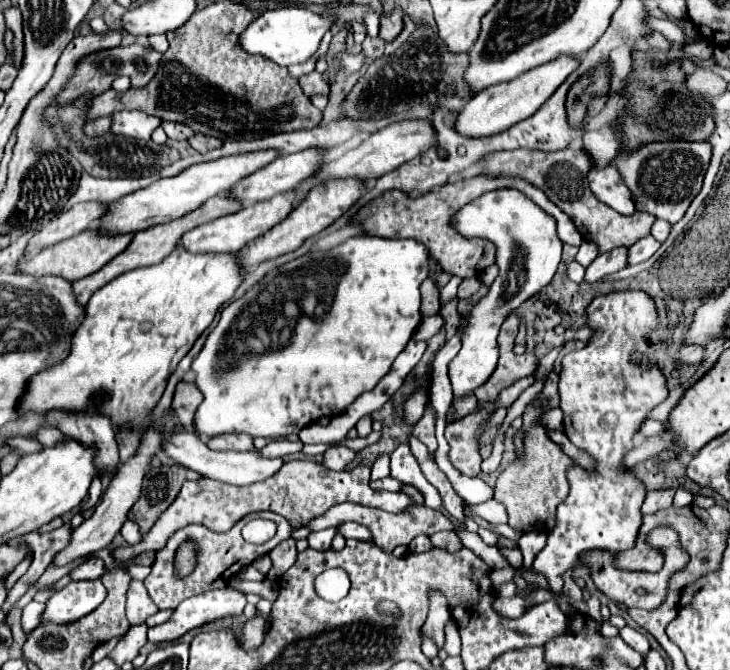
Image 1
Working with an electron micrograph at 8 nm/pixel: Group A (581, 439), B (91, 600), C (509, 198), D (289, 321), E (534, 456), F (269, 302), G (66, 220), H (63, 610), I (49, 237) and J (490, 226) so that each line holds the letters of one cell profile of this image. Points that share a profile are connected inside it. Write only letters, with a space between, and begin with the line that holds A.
A
B H
C J
D F
E
G I

